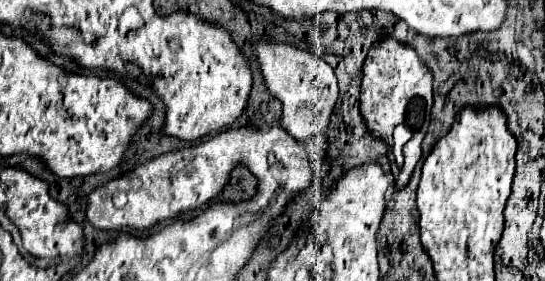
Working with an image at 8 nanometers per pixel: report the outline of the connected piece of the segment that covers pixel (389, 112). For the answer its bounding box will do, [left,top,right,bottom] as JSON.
[360,35,432,189]

